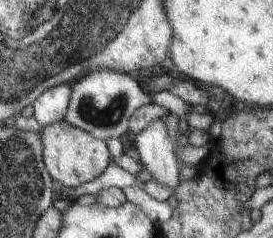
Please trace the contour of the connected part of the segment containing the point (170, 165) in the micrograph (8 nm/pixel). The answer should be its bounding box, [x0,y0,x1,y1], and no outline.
[131,117,180,194]

